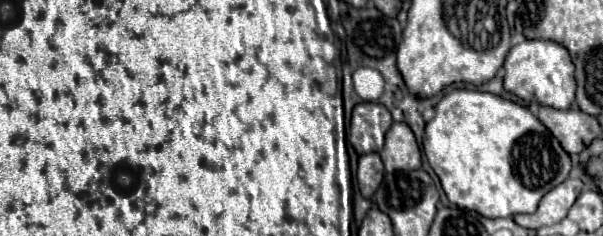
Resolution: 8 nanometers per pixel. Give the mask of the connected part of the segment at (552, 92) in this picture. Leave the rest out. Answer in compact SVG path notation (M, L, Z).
M526 39L510 49L504 61L504 89L524 99L526 103L540 103L542 107L568 109L574 103L574 65L568 51L554 43L542 39Z

